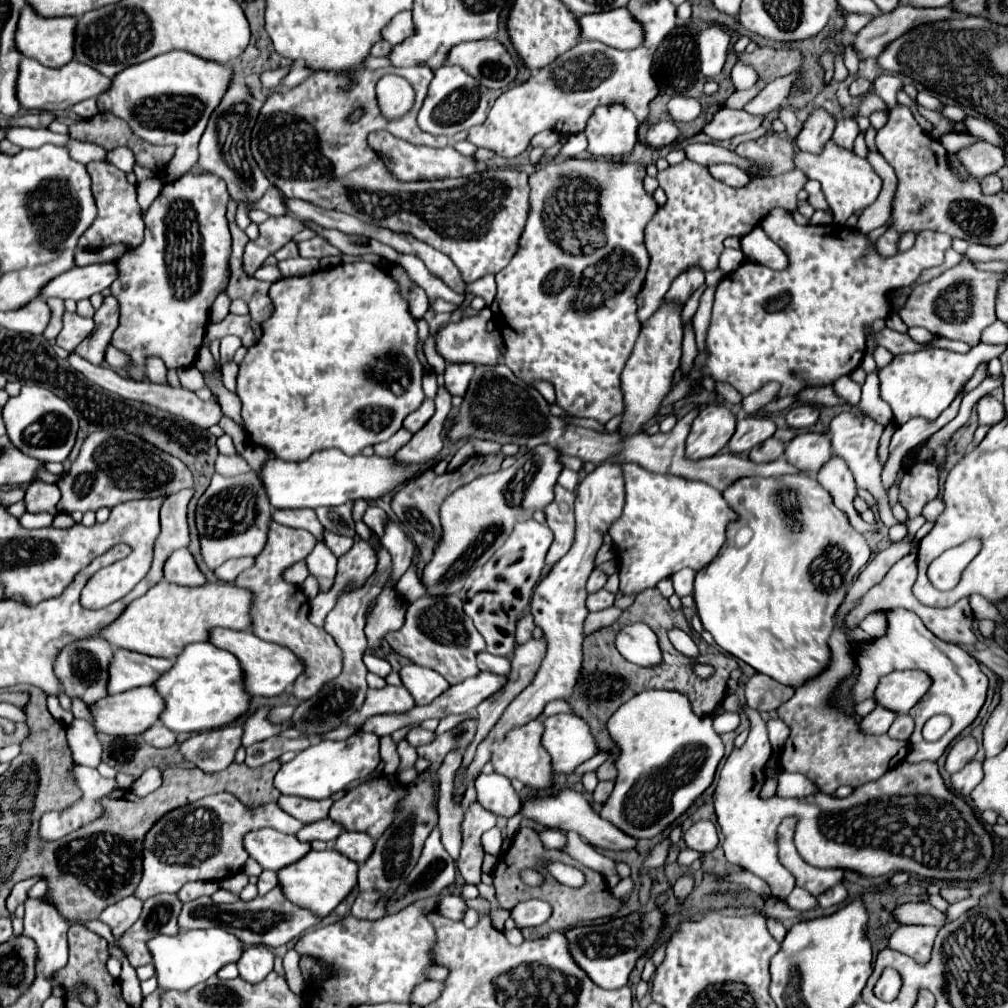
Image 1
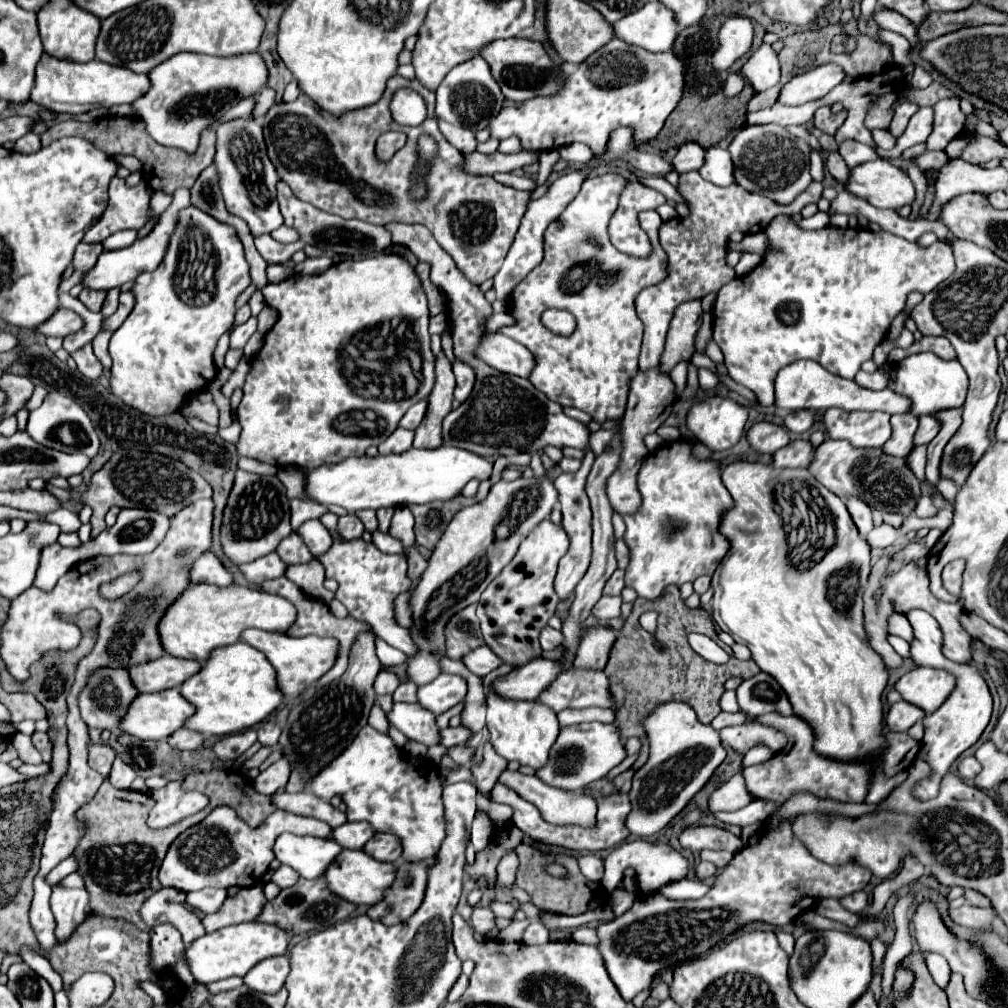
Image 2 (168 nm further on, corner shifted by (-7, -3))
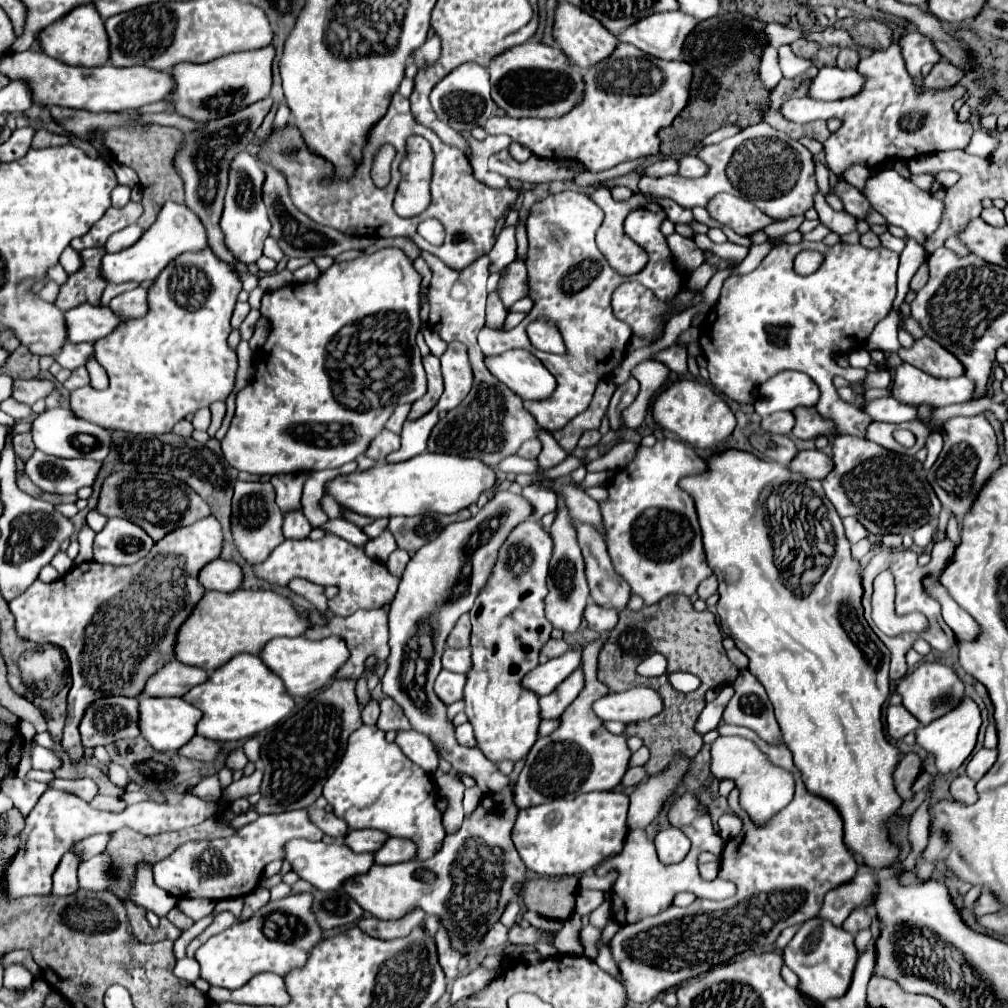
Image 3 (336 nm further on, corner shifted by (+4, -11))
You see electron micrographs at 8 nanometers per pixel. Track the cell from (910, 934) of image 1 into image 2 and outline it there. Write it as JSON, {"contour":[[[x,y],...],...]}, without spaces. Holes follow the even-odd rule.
{"contour":[[[926,954],[926,968],[932,974],[934,982],[940,988],[944,988],[946,986],[946,980],[950,976],[950,966],[948,966],[946,958],[942,958],[940,954]]]}

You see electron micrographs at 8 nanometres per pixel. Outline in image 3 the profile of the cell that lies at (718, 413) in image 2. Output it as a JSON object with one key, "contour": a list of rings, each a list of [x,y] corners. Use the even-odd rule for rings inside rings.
{"contour":[[[677,380],[661,390],[651,402],[651,414],[659,428],[677,434],[683,442],[701,450],[721,446],[735,428],[735,414],[729,404],[709,384],[699,380]]]}

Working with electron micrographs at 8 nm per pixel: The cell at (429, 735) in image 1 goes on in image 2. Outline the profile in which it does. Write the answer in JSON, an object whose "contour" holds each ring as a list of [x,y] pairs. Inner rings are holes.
{"contour":[[[462,726],[444,728],[444,730],[440,730],[440,744],[446,746],[446,748],[452,748],[452,746],[464,742],[468,736],[470,736],[470,732],[466,728],[462,728]]]}

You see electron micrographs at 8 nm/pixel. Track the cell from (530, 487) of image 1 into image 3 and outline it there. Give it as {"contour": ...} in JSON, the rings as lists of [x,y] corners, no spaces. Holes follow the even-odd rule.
{"contour":[[[497,492],[477,516],[449,524],[435,540],[425,544],[409,560],[399,590],[389,606],[389,648],[387,670],[381,678],[383,692],[393,698],[409,718],[413,730],[429,736],[441,758],[453,764],[453,770],[475,778],[483,792],[497,792],[511,784],[511,776],[499,772],[497,764],[487,760],[479,748],[461,746],[455,738],[455,724],[447,718],[447,706],[433,692],[433,682],[441,672],[441,654],[445,640],[457,618],[473,608],[479,588],[487,582],[495,556],[515,524],[531,518],[531,504],[523,496]]]}

